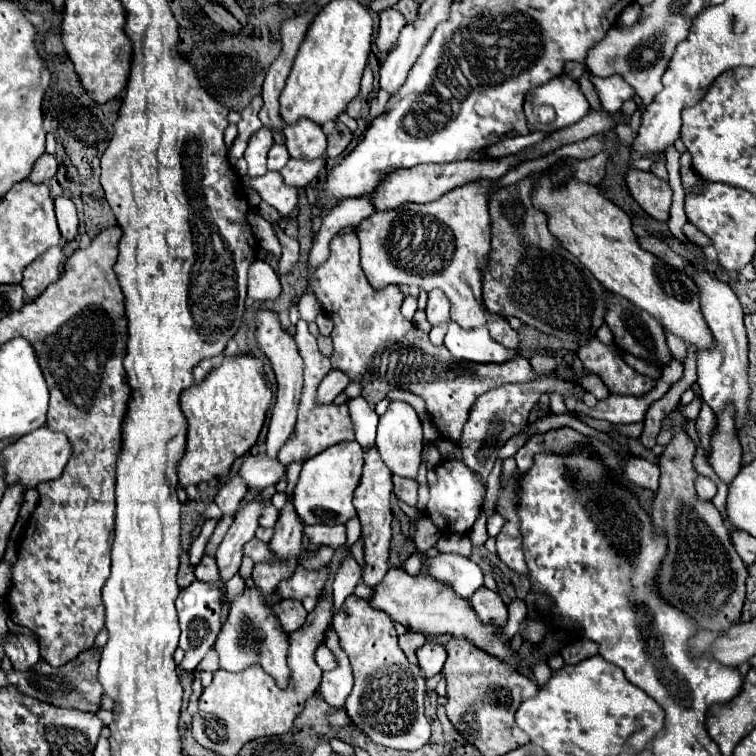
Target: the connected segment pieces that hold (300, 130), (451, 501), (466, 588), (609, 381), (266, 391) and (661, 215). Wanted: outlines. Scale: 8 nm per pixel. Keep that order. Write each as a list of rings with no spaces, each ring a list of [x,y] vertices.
[[[300,118],[296,124],[282,120],[282,132],[286,136],[286,146],[292,158],[314,160],[326,152],[326,136],[322,126],[308,118]]]
[[[442,460],[436,466],[438,482],[430,484],[430,500],[424,510],[424,516],[432,520],[432,524],[442,534],[466,534],[472,530],[474,522],[482,512],[482,498],[486,496],[486,482],[476,476],[464,462],[458,460]]]
[[[438,554],[434,560],[424,560],[426,572],[452,586],[452,590],[468,600],[480,586],[484,586],[484,572],[482,568],[466,556],[460,554]]]
[[[592,340],[590,344],[578,350],[578,358],[584,368],[596,372],[602,382],[608,386],[610,394],[626,394],[626,396],[642,396],[652,390],[654,380],[632,370],[624,360],[614,352],[614,348],[602,344],[600,340]]]
[[[226,354],[222,364],[218,368],[214,368],[200,384],[186,388],[180,394],[180,410],[184,412],[184,416],[188,420],[186,450],[178,464],[180,484],[186,488],[188,484],[200,484],[200,482],[208,482],[216,476],[228,474],[232,462],[256,444],[258,434],[264,426],[272,396],[274,396],[272,388],[266,384],[264,374],[256,370],[256,356],[252,356],[252,354],[232,354],[232,356]]]
[[[628,170],[626,172],[628,188],[634,200],[656,220],[666,222],[670,218],[670,204],[672,204],[672,188],[668,180],[658,178],[652,172],[642,170]]]

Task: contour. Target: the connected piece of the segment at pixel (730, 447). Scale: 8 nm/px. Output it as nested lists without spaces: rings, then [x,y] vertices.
[[[728,408],[716,420],[718,420],[718,426],[716,426],[716,434],[712,438],[710,466],[714,468],[716,476],[724,484],[730,484],[742,468],[742,448],[740,448],[740,442],[736,440],[736,432],[734,432],[732,408]]]

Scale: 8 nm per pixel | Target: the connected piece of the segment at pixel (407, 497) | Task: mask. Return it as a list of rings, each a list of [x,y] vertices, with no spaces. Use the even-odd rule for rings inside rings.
[[[394,476],[394,494],[400,500],[404,500],[408,506],[416,506],[416,496],[418,496],[416,480],[406,480],[402,476]]]

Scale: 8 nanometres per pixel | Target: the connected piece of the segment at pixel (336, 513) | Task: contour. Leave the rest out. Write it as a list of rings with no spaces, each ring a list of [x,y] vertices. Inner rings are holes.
[[[356,440],[330,446],[302,464],[302,472],[292,500],[298,516],[304,518],[304,524],[346,524],[350,518],[356,516],[356,510],[352,506],[352,494],[360,482],[362,464],[362,446]]]

